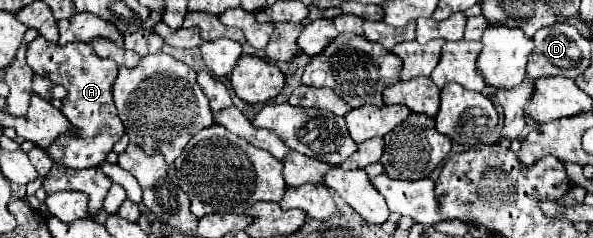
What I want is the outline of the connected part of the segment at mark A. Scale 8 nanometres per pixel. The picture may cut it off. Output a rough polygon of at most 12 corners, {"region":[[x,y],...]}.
{"region":[[90,44],[28,46],[34,74],[68,92],[74,132],[42,150],[94,168],[124,134],[112,102],[114,60]]}

